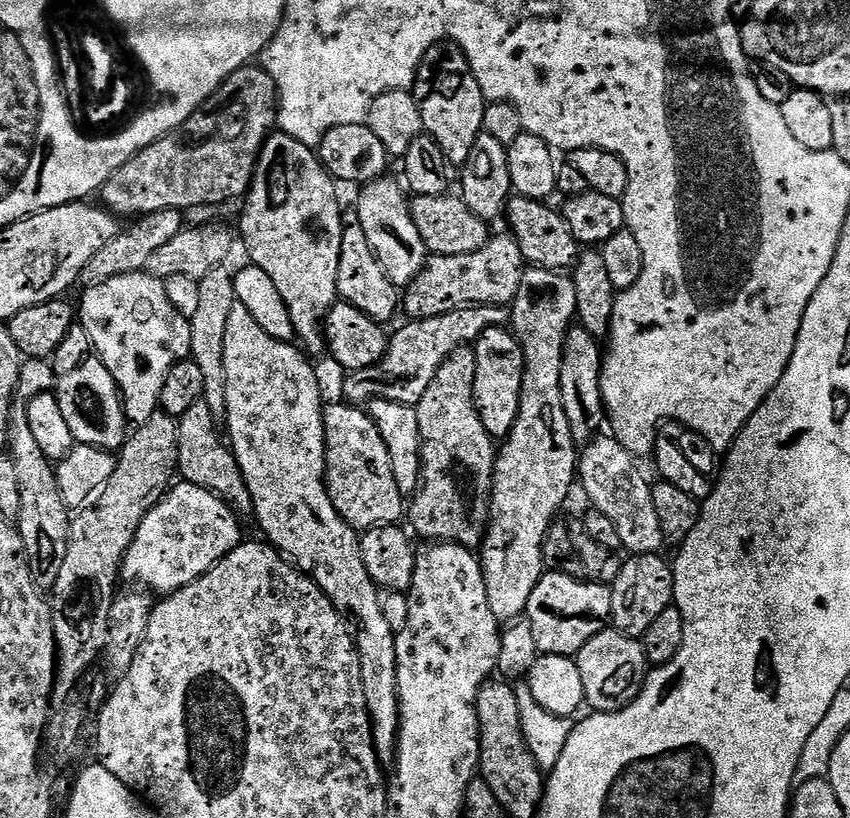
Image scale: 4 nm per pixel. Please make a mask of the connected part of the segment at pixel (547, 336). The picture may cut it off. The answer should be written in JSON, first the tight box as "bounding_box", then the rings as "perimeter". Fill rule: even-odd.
{"bounding_box":[478,267,578,622],"perimeter":[[[525,267],[522,286],[510,305],[510,328],[524,351],[524,381],[520,395],[520,413],[496,454],[496,469],[492,483],[492,519],[488,521],[488,535],[478,552],[480,567],[484,569],[486,598],[497,620],[516,622],[528,611],[530,594],[538,586],[546,569],[542,558],[542,542],[557,519],[560,507],[568,500],[572,484],[578,480],[578,445],[570,434],[566,406],[562,402],[562,354],[568,329],[576,320],[576,299],[571,275],[545,268]]]}

